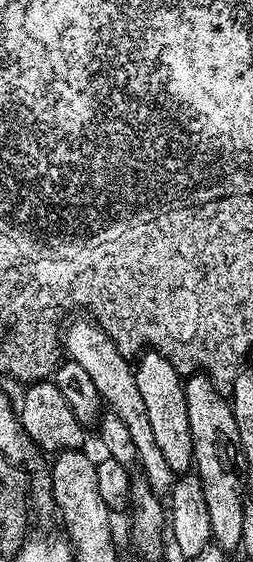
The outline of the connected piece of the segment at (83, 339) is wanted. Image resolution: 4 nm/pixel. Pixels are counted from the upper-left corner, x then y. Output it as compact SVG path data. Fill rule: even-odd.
M89 318L84 319L70 319L64 325L64 355L68 359L79 362L79 366L83 366L83 371L95 381L95 390L99 390L104 407L125 423L127 431L130 432L131 438L135 441L136 463L141 464L139 470L145 477L145 481L149 483L156 496L168 497L173 489L175 474L167 461L163 459L163 454L155 443L155 434L147 415L147 402L143 402L143 393L135 382L134 365L118 350L117 343L96 322Z

